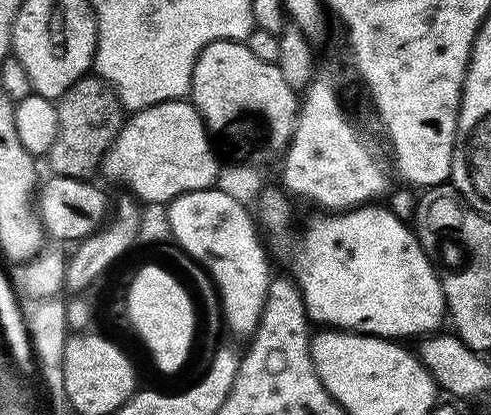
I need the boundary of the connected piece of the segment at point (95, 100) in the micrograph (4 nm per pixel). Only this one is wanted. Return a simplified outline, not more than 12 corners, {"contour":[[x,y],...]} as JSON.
{"contour":[[97,74],[55,104],[57,138],[45,163],[91,180],[125,123]]}

